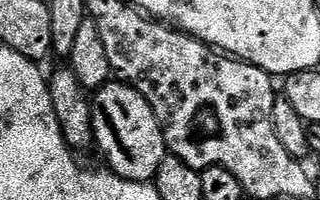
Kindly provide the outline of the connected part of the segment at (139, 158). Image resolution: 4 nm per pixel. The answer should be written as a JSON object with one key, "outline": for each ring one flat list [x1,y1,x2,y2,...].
{"outline":[[114,79,93,90,90,106,96,149,106,156,109,172,125,181,153,182,156,171,160,171,160,163,164,163,168,156,168,150,148,99,144,99,144,95,137,93,132,86]]}

